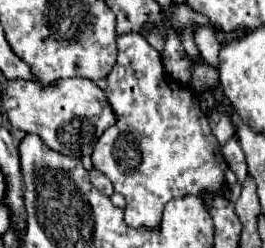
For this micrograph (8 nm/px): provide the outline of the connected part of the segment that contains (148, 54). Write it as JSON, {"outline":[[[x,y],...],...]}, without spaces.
{"outline":[[[131,32],[117,36],[117,48],[119,56],[117,62],[107,76],[107,100],[111,108],[117,114],[117,124],[107,128],[103,136],[99,138],[91,158],[93,166],[97,166],[99,172],[103,172],[115,186],[115,192],[125,196],[125,224],[131,228],[147,228],[147,230],[159,230],[163,208],[173,198],[183,196],[197,196],[203,202],[215,198],[215,194],[225,188],[225,172],[227,162],[221,154],[221,144],[213,136],[207,116],[195,106],[195,94],[187,88],[181,88],[177,82],[173,82],[161,64],[159,52],[143,38],[143,34]]]}

